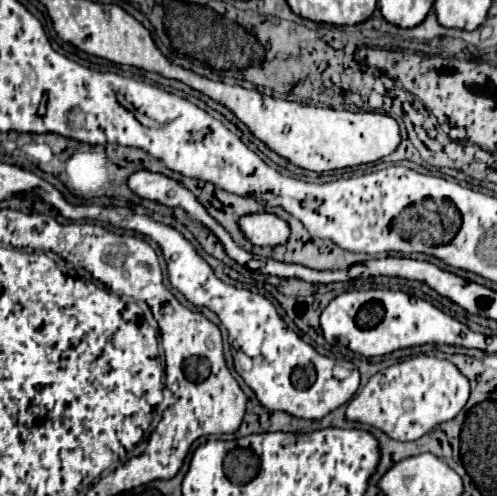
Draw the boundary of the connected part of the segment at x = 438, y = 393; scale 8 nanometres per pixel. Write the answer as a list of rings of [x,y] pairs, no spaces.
[[[416,356],[376,372],[348,402],[346,418],[350,422],[370,424],[394,440],[418,440],[434,426],[452,420],[464,408],[468,396],[468,378],[452,362],[434,356]]]

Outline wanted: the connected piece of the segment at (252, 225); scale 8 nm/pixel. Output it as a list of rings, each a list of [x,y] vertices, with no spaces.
[[[248,214],[240,218],[240,228],[244,236],[256,246],[276,246],[288,240],[288,224],[274,214]]]

